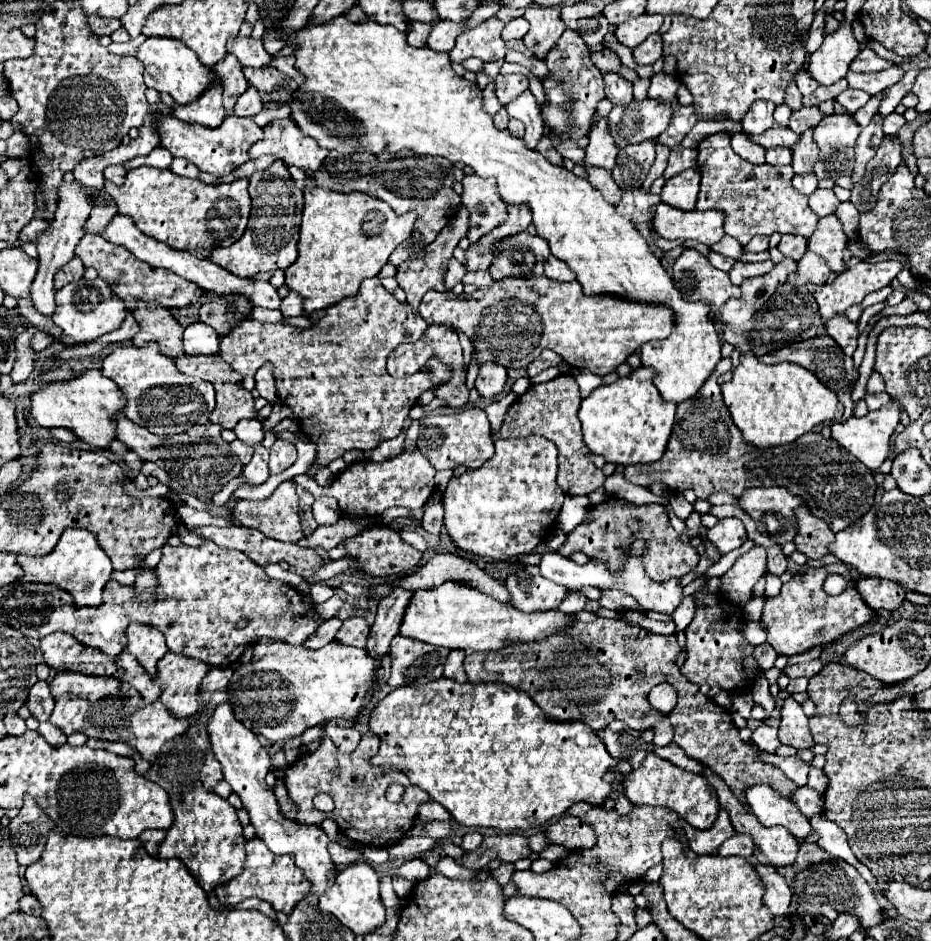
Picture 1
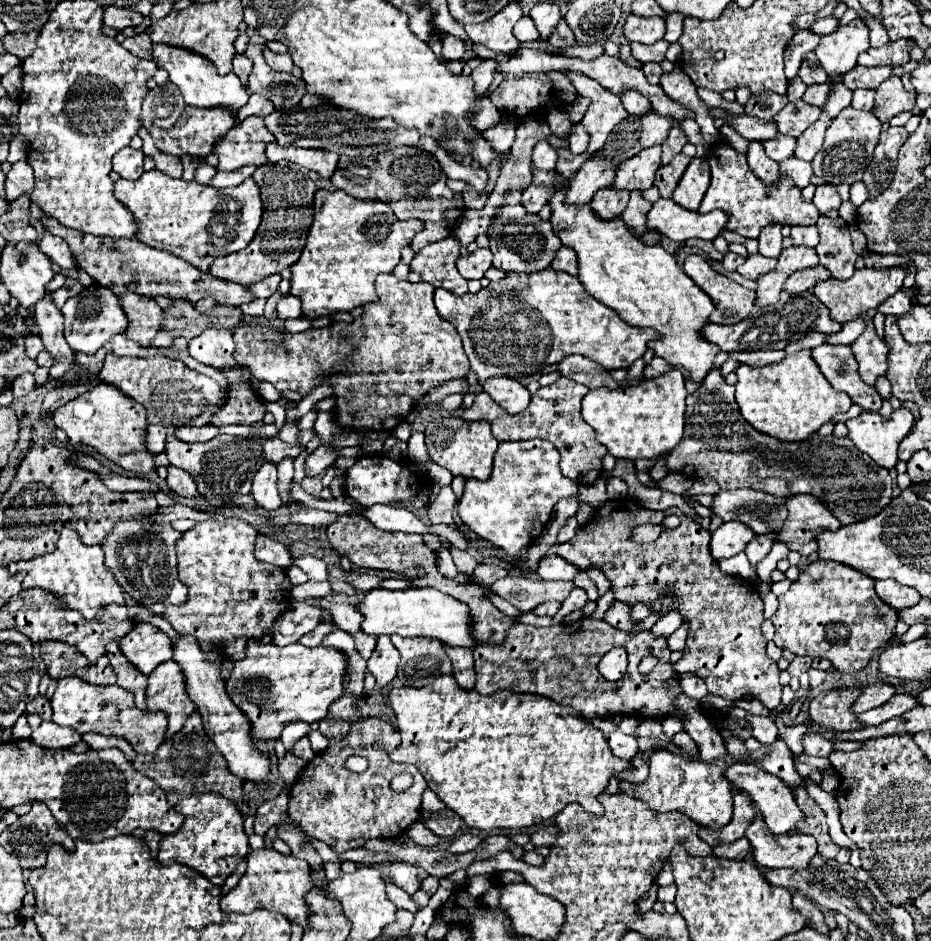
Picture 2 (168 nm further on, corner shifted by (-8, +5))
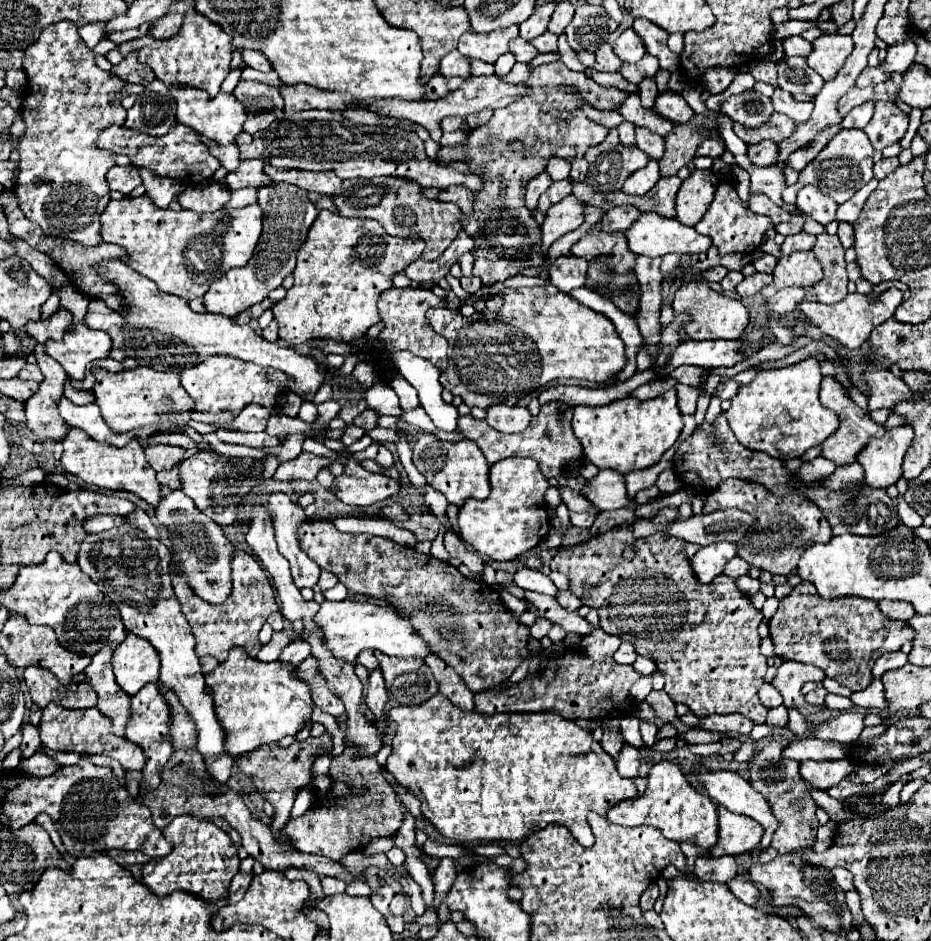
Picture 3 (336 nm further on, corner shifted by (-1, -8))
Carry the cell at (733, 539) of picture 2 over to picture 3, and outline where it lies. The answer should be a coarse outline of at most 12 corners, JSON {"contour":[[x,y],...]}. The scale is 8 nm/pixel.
{"contour":[[735,545],[701,547],[689,565],[701,583],[711,583],[735,557]]}

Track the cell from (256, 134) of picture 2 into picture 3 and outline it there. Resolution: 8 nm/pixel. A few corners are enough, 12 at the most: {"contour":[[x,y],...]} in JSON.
{"contour":[[241,161],[225,181],[229,189],[273,185],[263,161]]}

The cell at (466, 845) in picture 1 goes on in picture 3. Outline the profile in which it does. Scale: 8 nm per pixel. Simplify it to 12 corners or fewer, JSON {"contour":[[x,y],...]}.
{"contour":[[441,859],[433,873],[435,899],[433,911],[441,907],[451,891],[457,871],[455,861]]}

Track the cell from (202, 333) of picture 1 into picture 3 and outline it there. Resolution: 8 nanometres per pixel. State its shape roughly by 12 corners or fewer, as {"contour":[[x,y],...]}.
{"contour":[[207,357],[181,373],[193,411],[239,415],[285,393],[263,367]]}

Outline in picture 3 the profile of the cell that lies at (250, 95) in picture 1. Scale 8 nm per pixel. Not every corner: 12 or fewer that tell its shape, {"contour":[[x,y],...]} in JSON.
{"contour":[[271,113],[249,115],[245,121],[247,133],[267,129],[275,121]]}

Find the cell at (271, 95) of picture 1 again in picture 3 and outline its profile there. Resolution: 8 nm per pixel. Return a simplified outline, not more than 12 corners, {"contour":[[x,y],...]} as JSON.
{"contour":[[239,81],[233,95],[247,113],[283,113],[277,87]]}

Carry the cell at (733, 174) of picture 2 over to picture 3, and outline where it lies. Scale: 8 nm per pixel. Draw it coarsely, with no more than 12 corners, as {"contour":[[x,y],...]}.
{"contour":[[721,181],[695,231],[719,255],[749,255],[771,221],[741,205],[735,185]]}

